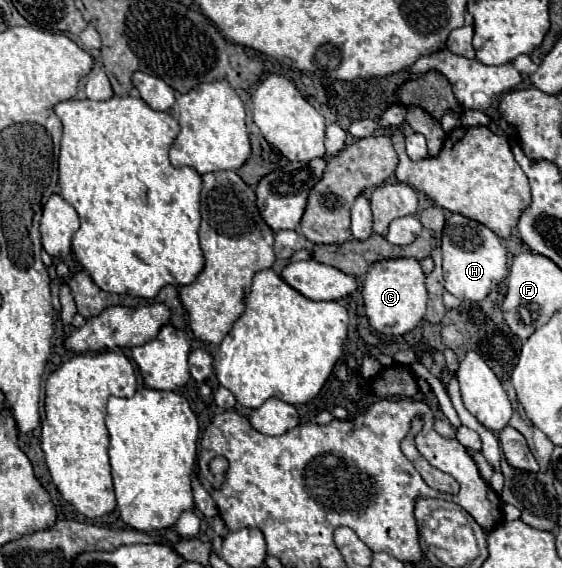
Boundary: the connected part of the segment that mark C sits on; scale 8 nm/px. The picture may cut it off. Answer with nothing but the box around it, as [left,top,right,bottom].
[361,258,427,337]

